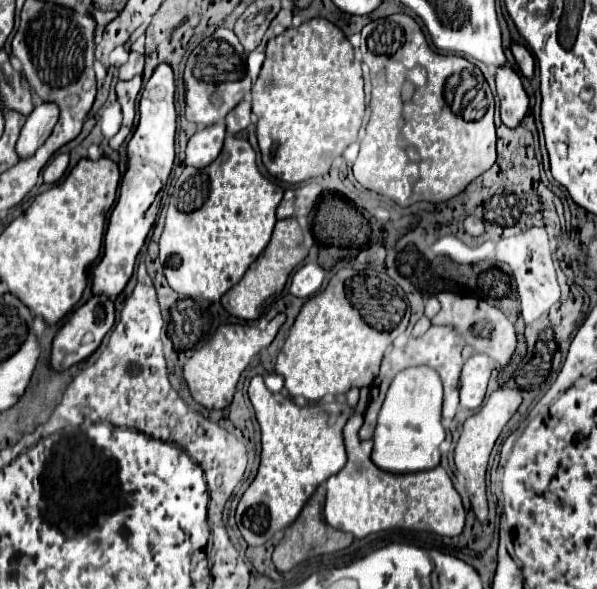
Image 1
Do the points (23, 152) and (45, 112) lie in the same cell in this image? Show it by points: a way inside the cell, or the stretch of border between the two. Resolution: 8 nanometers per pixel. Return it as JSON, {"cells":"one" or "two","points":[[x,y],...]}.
{"cells":"one","points":[[34,132]]}

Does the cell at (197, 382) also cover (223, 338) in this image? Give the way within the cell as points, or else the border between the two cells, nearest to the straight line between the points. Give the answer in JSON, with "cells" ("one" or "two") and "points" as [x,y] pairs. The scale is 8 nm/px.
{"cells":"one","points":[[199,358]]}

